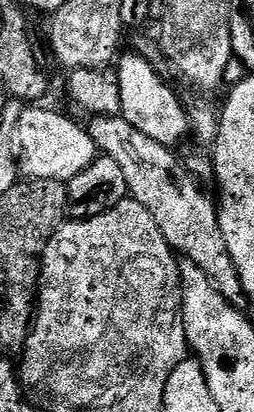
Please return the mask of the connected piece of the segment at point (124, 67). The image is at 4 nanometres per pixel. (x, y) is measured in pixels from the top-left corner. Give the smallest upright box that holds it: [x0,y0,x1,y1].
[118,52,190,148]

